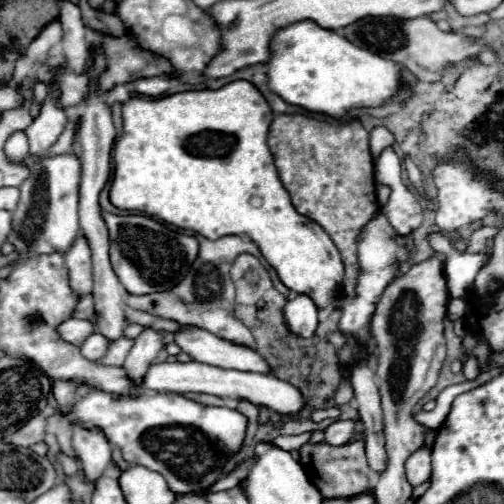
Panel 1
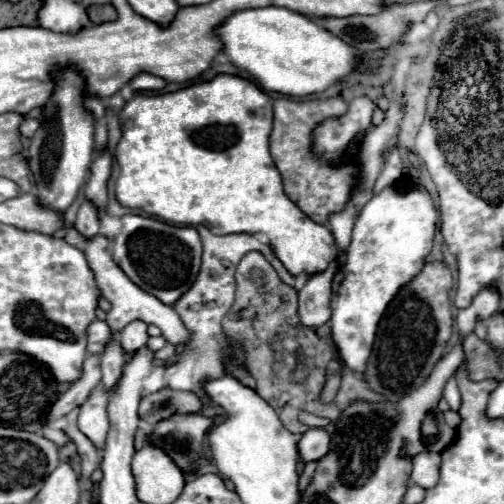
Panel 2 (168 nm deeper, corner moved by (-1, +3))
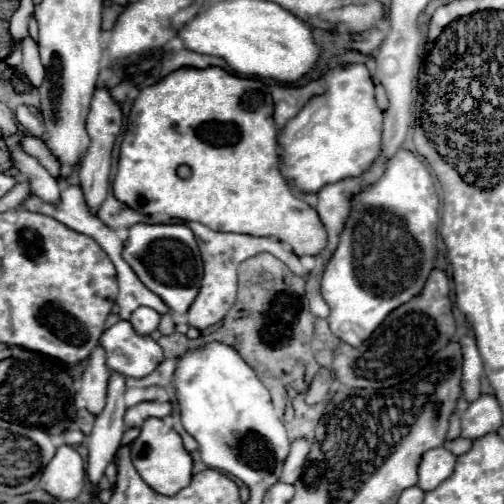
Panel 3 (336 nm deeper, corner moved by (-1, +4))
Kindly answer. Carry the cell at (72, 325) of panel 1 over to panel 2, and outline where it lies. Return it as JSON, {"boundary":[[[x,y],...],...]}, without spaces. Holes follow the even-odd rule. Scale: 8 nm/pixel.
{"boundary":[[[94,320],[88,326],[88,352],[90,354],[102,354],[104,346],[108,346],[108,338],[112,338],[112,330],[106,322]]]}

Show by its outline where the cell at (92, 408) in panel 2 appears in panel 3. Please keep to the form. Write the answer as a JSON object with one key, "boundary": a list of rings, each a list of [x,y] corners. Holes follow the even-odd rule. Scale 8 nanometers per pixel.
{"boundary":[[[96,347],[90,355],[88,367],[80,381],[80,397],[86,401],[86,409],[96,417],[102,413],[106,405],[106,385],[108,385],[108,373],[106,367],[106,355],[104,349]]]}

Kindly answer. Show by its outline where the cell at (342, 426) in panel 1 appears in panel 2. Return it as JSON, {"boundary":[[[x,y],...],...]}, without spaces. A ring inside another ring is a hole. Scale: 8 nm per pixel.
{"boundary":[[[310,428],[308,432],[302,434],[302,438],[298,440],[298,460],[308,464],[314,460],[320,460],[322,456],[326,456],[328,448],[330,448],[330,434],[324,432],[322,428]]]}

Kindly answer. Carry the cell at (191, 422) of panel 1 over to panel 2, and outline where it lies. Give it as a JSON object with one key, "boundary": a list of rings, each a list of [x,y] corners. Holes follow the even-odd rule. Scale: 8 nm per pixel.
{"boundary":[[[174,414],[158,422],[156,430],[148,436],[148,442],[166,448],[184,472],[196,470],[210,426],[212,418],[204,418],[200,414]]]}

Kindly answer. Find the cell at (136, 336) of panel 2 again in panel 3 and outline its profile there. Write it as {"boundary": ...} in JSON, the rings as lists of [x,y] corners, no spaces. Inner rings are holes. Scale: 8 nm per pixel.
{"boundary":[[[148,307],[136,309],[130,317],[130,323],[138,335],[150,335],[158,327],[158,321],[160,321],[160,315]]]}

